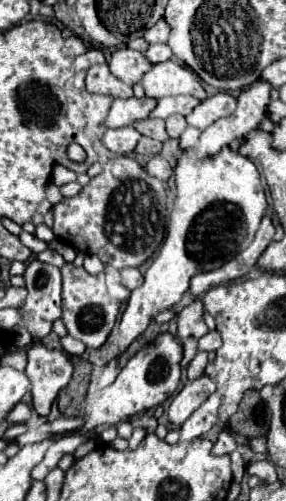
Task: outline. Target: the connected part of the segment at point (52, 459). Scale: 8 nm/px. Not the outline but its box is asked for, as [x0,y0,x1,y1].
[32,431,102,481]

